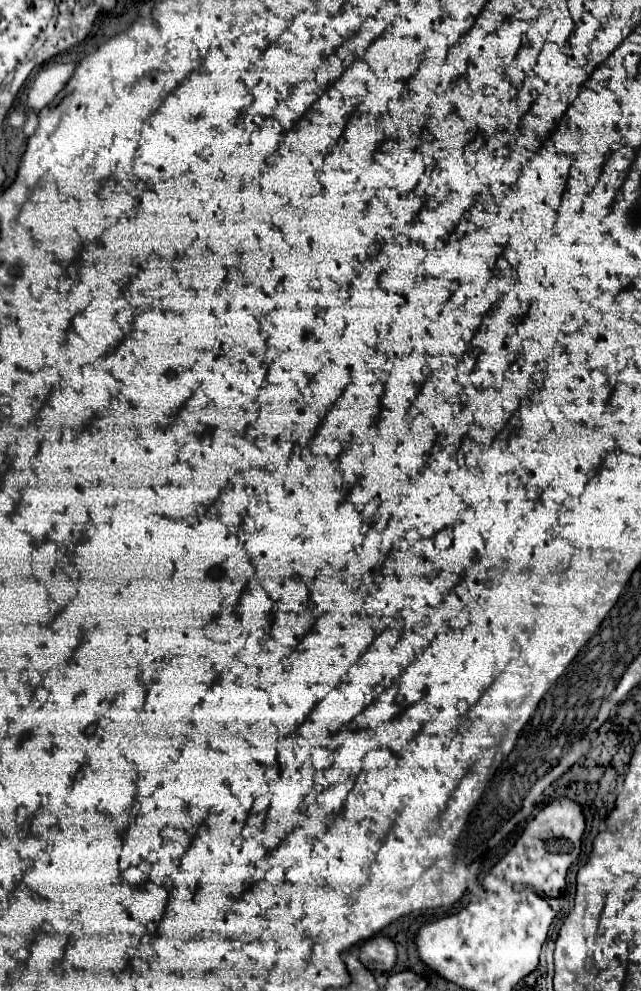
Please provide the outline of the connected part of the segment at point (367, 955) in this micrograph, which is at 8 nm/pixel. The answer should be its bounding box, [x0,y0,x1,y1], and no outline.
[359,938,397,972]

